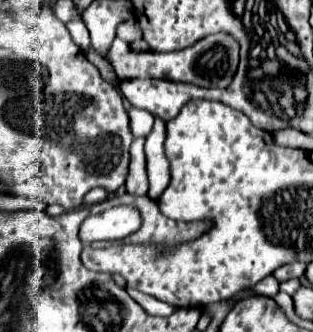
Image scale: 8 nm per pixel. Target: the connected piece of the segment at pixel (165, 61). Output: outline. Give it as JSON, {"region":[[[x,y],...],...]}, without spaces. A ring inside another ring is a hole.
{"region":[[[212,34],[198,40],[194,46],[174,50],[174,52],[134,52],[120,38],[114,38],[108,50],[108,60],[120,80],[132,78],[166,78],[176,82],[192,82],[204,88],[226,88],[238,68],[240,44],[230,34]]]}

